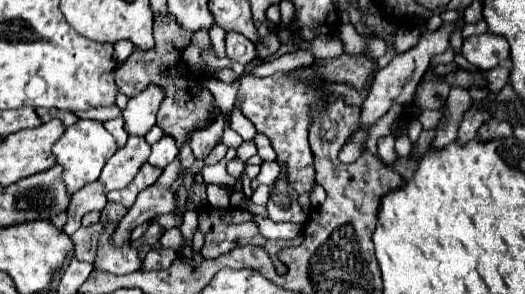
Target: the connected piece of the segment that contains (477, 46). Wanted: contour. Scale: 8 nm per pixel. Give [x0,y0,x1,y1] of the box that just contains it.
[463,32,509,70]

